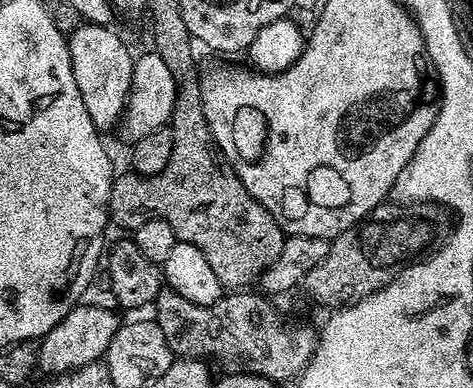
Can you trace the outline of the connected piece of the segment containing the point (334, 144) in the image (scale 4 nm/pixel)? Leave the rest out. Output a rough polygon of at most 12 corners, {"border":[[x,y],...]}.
{"border":[[309,33],[283,73],[202,74],[205,119],[284,234],[388,200],[437,109],[335,101]]}

